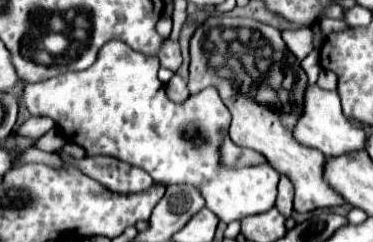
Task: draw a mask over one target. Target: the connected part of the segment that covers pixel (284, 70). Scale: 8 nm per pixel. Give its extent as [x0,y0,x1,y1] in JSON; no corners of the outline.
[190,18,344,212]

